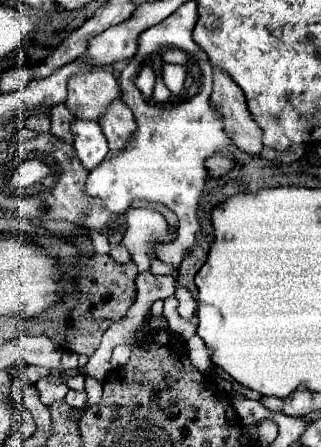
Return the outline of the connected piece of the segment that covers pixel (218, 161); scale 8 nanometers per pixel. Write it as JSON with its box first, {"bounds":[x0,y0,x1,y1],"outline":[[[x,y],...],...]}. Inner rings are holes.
{"bounds":[206,154,234,178],"outline":[[[220,154],[206,160],[206,168],[210,170],[210,174],[212,174],[214,178],[224,178],[224,176],[232,170],[232,166],[234,166],[234,162],[224,160],[224,156],[220,156]]]}

